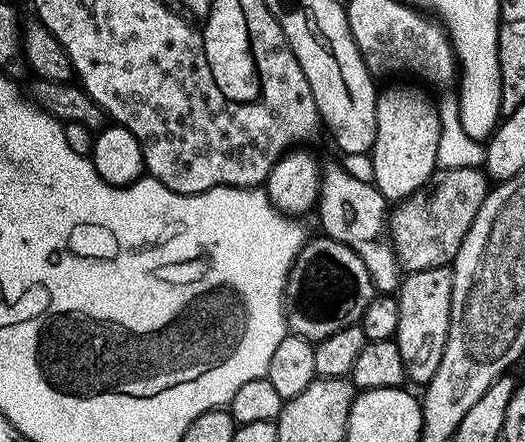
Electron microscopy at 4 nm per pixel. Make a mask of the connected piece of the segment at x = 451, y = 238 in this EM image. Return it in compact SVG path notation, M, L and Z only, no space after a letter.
M455 167L442 170L428 184L427 189L422 190L420 194L410 195L408 199L398 202L394 206L397 208L394 211L392 208L391 214L388 216L387 231L391 236L397 261L402 268L406 272L411 272L452 264L455 253L459 253L459 245L463 241L463 237L471 229L485 196L489 194L490 190L491 183L484 170L476 167Z

